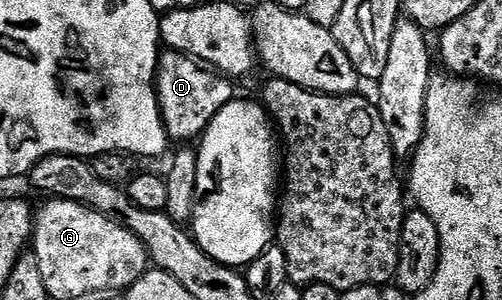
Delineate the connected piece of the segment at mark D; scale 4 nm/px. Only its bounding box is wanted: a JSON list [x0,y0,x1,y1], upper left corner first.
[155,49,234,144]

